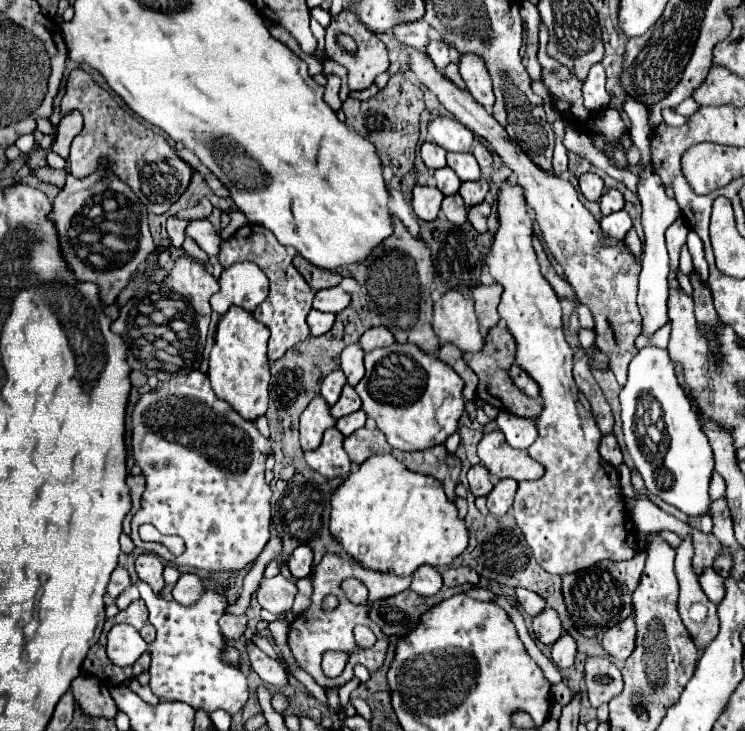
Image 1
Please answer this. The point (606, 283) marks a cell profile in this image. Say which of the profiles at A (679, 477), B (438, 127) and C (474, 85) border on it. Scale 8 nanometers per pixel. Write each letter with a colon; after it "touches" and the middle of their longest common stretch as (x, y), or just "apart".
A: touches (627, 368)
B: touches (463, 124)
C: touches (474, 98)

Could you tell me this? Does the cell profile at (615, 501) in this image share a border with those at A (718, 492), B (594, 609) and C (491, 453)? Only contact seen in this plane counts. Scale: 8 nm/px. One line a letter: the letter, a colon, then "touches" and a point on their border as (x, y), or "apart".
A: apart
B: touches (598, 562)
C: touches (538, 463)

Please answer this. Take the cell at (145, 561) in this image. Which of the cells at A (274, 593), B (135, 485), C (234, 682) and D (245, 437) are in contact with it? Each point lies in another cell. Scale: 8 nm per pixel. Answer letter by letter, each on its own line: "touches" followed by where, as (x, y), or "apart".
A: apart
B: apart
C: touches (149, 585)
D: touches (156, 555)

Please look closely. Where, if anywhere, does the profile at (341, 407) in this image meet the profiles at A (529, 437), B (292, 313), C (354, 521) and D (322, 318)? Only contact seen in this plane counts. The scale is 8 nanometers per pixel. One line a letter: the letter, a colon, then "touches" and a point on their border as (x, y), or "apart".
A: apart
B: apart
C: apart
D: apart

